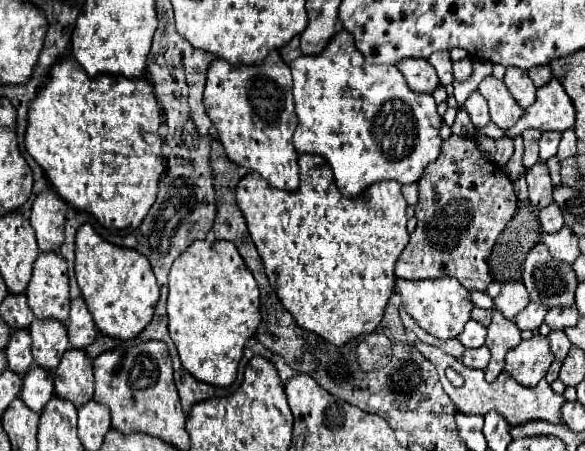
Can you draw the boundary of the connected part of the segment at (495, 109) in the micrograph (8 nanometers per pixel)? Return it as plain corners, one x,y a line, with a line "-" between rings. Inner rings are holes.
493,75
485,77
479,83
479,91
481,95
487,99
489,103
489,113
491,113
491,121
501,127
501,129
509,129
513,127
519,117
523,115
523,109
519,105
515,105
515,99
511,97
511,93
507,91
505,83
495,79

